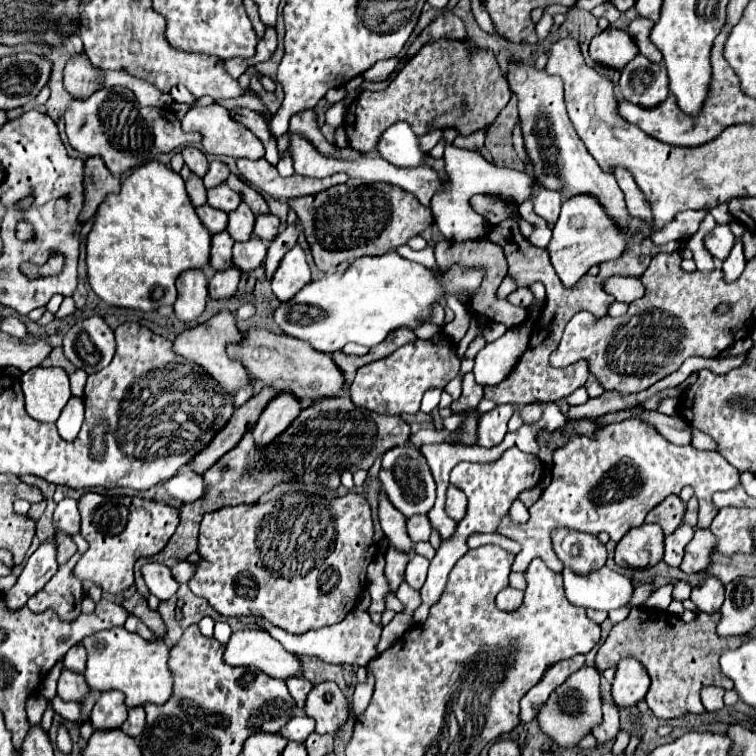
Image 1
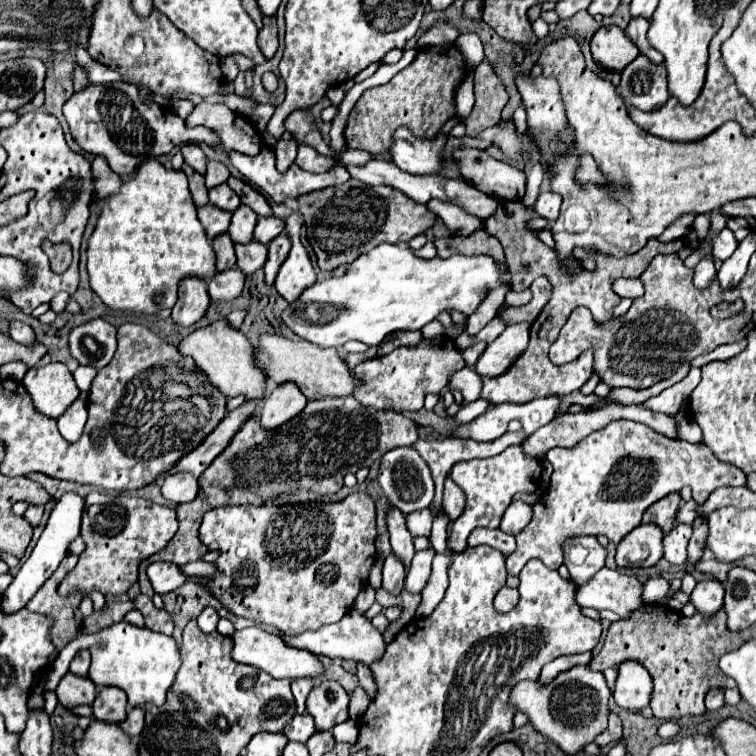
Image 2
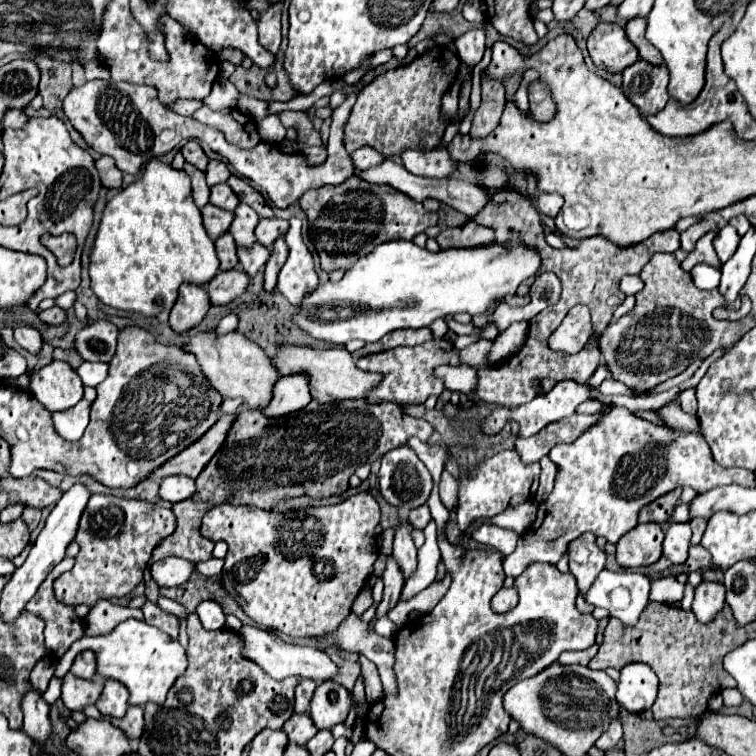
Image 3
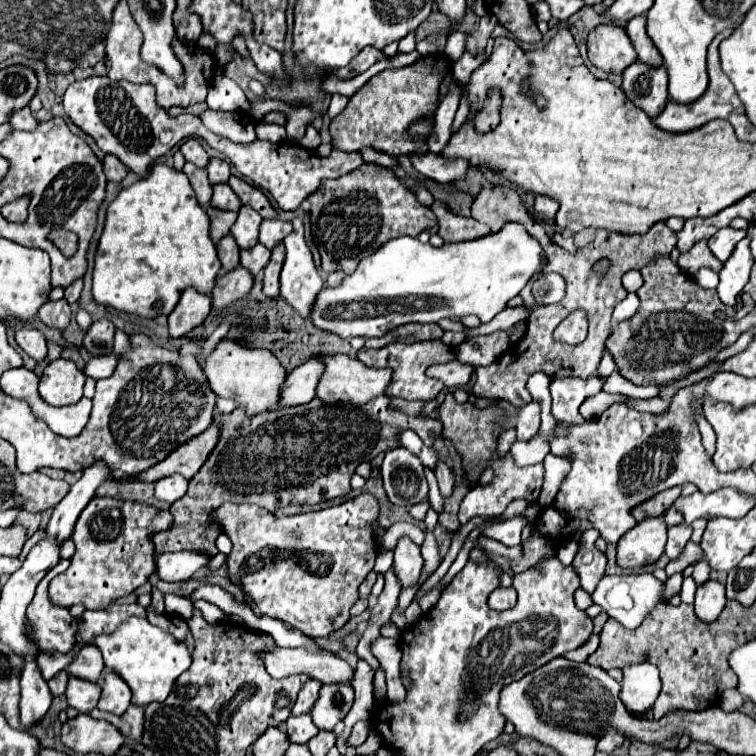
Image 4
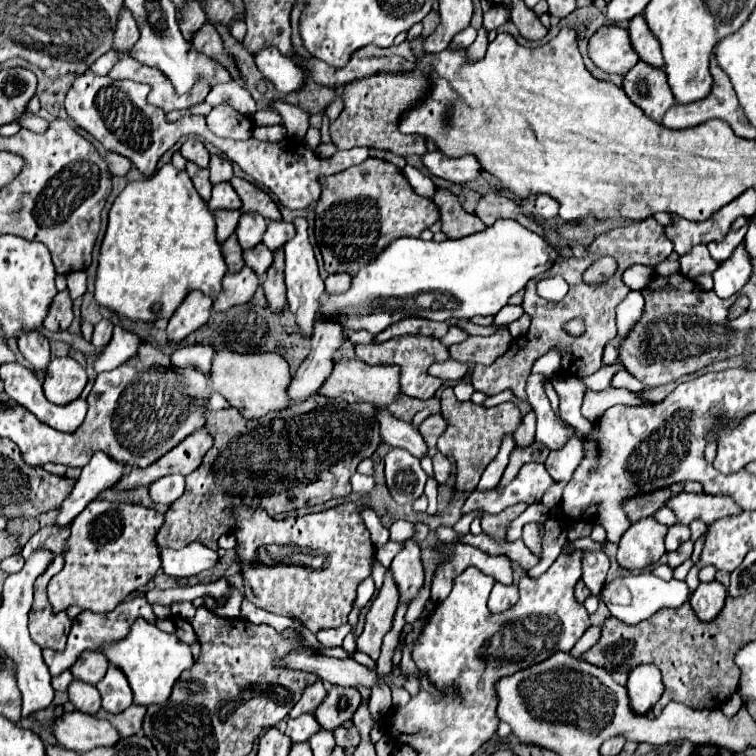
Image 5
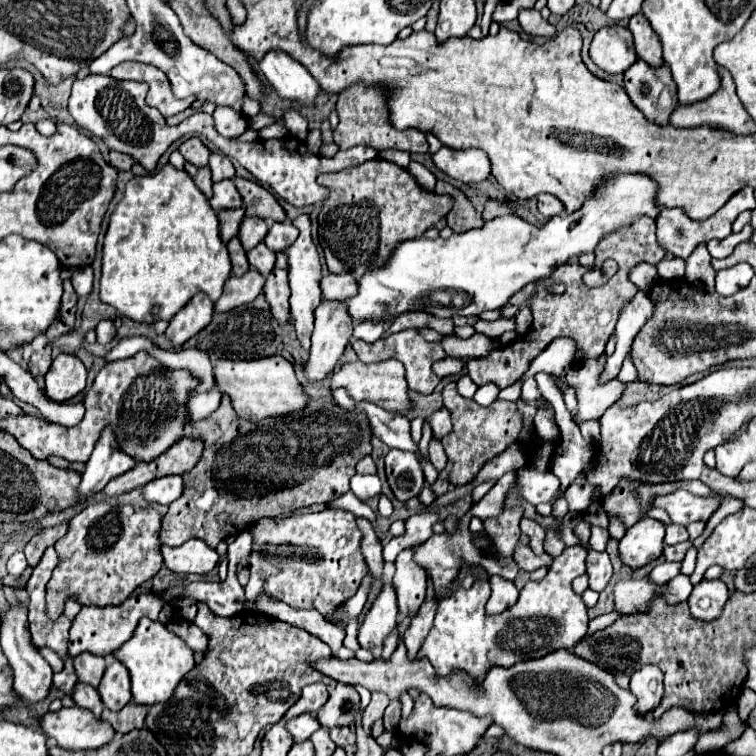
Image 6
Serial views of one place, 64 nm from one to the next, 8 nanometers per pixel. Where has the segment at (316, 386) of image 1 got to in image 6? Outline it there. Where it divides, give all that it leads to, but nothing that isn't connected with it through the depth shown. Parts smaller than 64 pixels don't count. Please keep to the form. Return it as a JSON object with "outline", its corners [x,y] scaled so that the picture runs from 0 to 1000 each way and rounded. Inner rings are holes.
{"outline":[[[508,476],[500,481],[481,481],[481,479],[460,479],[450,484],[447,492],[442,492],[439,513],[455,511],[468,529],[487,529],[519,548],[537,548],[542,542],[542,526],[540,526],[540,505],[534,497],[534,484],[526,476]]]}

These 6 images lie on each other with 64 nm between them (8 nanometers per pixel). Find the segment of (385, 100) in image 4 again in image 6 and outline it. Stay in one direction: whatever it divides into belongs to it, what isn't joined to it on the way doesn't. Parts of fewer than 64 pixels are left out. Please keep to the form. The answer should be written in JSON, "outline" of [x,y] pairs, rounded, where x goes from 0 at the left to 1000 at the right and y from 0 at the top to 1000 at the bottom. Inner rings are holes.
{"outline":[[[468,111],[466,116],[458,116],[447,130],[447,156],[450,164],[442,172],[442,185],[450,193],[450,198],[460,198],[466,193],[481,190],[492,193],[497,198],[537,198],[537,201],[566,201],[563,177],[550,169],[540,172],[524,172],[519,164],[513,164],[513,143],[508,143],[508,127],[497,122],[497,116],[481,116],[481,111]]]}

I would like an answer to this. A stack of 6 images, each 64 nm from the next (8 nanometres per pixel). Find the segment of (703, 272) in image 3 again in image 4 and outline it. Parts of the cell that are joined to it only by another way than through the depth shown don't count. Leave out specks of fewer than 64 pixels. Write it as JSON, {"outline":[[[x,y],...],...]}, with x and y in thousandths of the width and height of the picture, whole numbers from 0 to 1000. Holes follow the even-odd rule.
{"outline":[[[929,354],[929,357],[923,357],[921,362],[918,362],[918,373],[923,376],[923,378],[929,378],[929,381],[947,381],[947,376],[950,376],[950,362],[947,360],[942,360],[939,354]]]}

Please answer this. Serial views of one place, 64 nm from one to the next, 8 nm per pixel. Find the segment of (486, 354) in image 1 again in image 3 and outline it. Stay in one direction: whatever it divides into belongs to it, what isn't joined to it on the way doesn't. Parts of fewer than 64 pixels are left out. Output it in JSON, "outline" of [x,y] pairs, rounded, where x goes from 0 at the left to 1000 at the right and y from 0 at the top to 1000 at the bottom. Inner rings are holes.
{"outline":[[[683,426],[672,437],[661,439],[661,444],[656,447],[656,460],[651,460],[651,479],[646,479],[646,484],[661,481],[661,476],[667,476],[677,466],[683,466],[683,460],[688,460],[688,455],[693,455],[696,439],[698,439],[698,426]]]}

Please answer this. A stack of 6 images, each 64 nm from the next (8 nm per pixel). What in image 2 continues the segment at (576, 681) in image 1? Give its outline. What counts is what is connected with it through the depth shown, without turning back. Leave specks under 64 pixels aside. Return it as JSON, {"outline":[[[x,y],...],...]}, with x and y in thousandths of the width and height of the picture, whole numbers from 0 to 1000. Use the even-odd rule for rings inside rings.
{"outline":[[[759,881],[741,889],[725,905],[717,905],[714,899],[690,899],[675,913],[675,931],[698,947],[698,955],[709,968],[728,976],[749,997],[765,997],[804,963],[804,926],[807,910],[799,892],[786,889],[778,881]]]}

